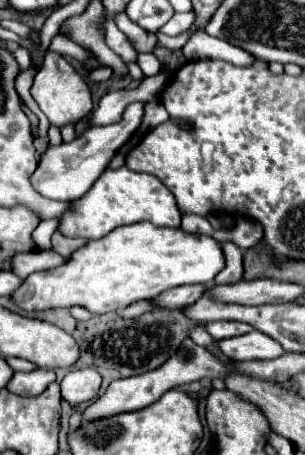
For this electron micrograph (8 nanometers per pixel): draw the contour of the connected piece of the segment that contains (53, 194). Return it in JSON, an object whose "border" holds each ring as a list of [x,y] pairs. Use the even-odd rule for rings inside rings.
{"border":[[[135,102],[127,106],[123,120],[113,126],[97,126],[87,130],[83,136],[75,138],[71,144],[61,144],[61,146],[49,146],[47,152],[39,154],[37,158],[37,168],[31,174],[31,184],[33,188],[51,200],[61,200],[61,202],[71,202],[81,196],[85,196],[93,182],[103,174],[115,152],[137,132],[141,120],[143,120],[143,108],[145,102]]]}

